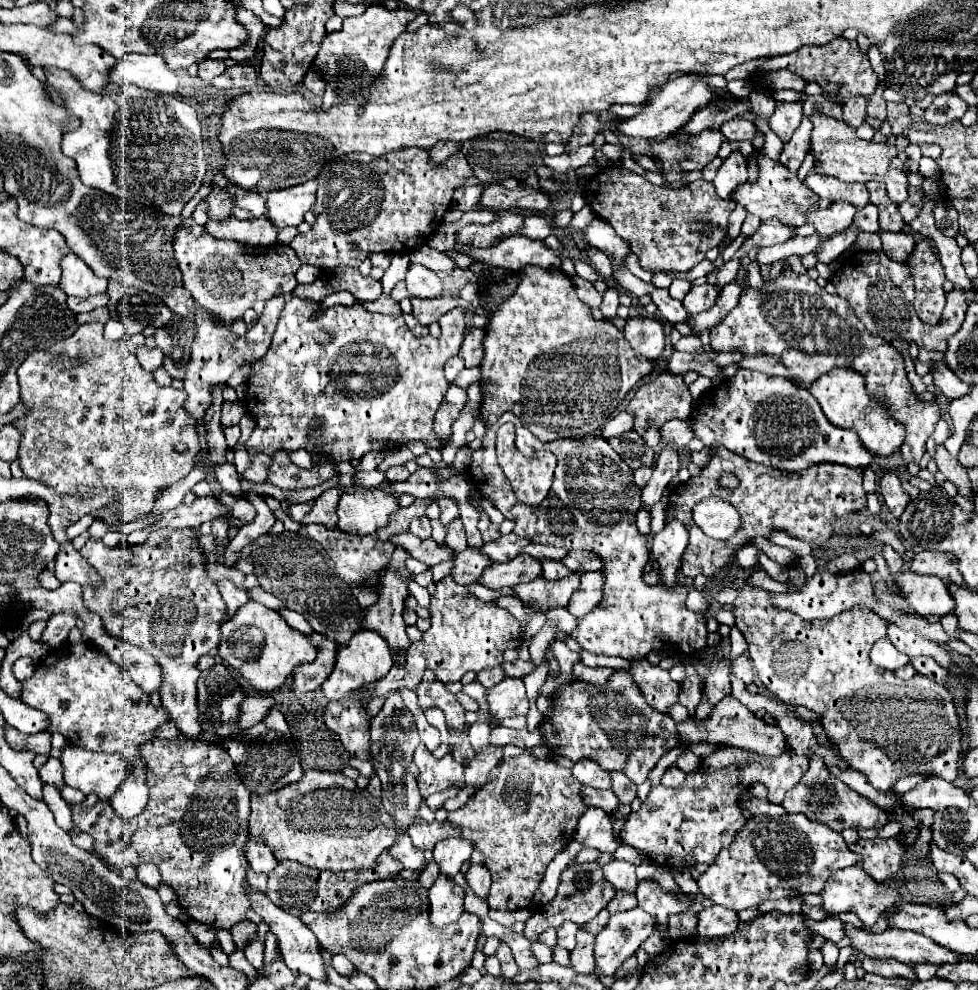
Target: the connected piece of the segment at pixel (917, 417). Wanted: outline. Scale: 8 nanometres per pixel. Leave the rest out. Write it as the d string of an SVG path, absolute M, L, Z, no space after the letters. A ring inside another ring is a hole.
M787 270L773 282L765 282L761 290L747 288L741 294L737 308L711 330L711 348L715 352L739 352L743 356L777 356L791 372L791 378L801 382L803 388L809 388L815 376L825 374L829 368L857 368L857 372L863 372L865 376L869 396L879 404L885 404L887 412L905 426L909 436L901 444L901 455L907 463L921 460L925 442L935 432L935 424L941 418L937 402L925 402L913 392L913 386L907 380L905 358L891 342L869 334L847 300L825 292L825 288L819 288L807 274L793 276L793 272ZM805 308L807 316L803 314Z

